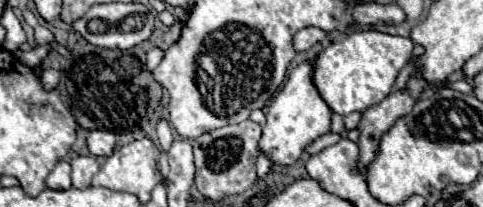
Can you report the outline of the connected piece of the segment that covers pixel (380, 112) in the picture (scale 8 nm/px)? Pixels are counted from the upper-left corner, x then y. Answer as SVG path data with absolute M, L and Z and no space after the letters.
M412 77L404 91L388 95L382 103L368 107L362 115L362 121L358 125L360 129L360 171L364 173L366 163L374 159L374 153L378 151L378 139L384 131L388 131L394 121L406 113L410 113L414 101L418 95L426 89L426 81Z

